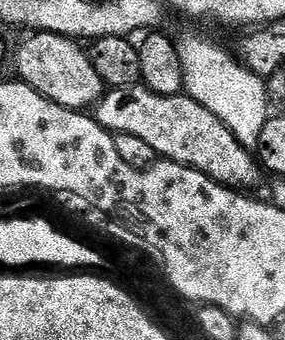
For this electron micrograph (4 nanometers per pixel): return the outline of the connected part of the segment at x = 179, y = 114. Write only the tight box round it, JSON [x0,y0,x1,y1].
[93,83,265,191]

